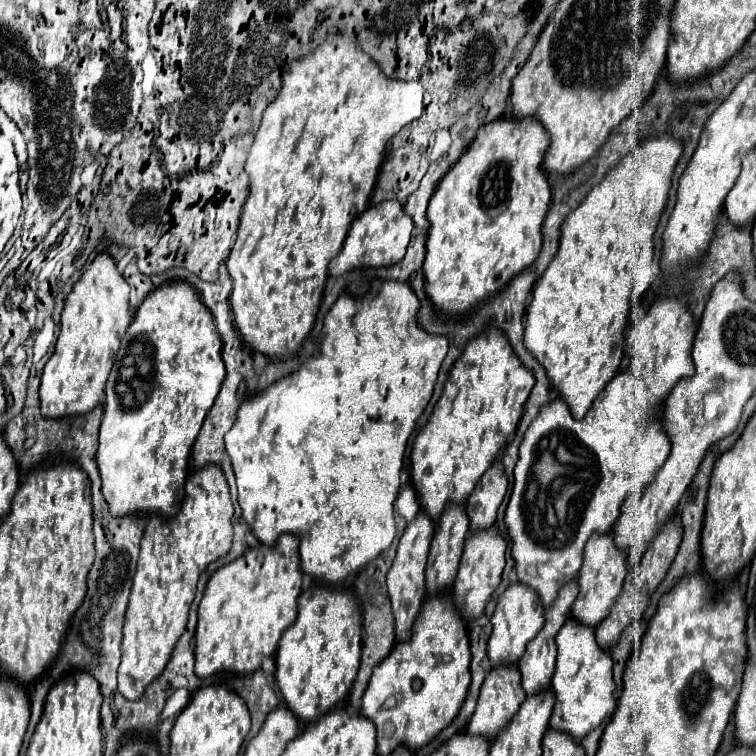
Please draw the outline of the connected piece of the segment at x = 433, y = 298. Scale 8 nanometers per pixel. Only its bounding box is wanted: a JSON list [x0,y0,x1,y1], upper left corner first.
[422,118,550,318]

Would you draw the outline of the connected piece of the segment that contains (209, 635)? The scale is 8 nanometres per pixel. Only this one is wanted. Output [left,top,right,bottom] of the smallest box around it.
[196,534,302,678]

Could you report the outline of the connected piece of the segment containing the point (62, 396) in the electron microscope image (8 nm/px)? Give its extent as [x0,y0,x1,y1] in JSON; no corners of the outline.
[40,254,130,418]

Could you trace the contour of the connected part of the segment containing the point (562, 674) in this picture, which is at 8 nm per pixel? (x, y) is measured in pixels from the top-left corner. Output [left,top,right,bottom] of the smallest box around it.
[550,620,616,742]

